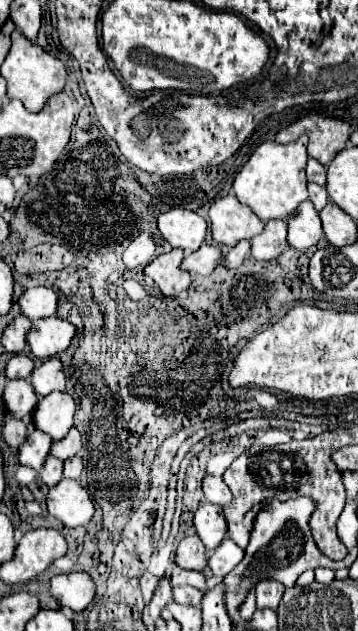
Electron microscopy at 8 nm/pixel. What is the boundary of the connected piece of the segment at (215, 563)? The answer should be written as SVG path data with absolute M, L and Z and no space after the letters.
M226 537L226 539L216 547L214 555L208 559L208 565L210 565L210 569L212 569L212 573L214 573L216 577L224 577L226 573L232 571L234 565L238 565L238 561L240 561L242 557L244 557L244 551L242 551L232 539Z

